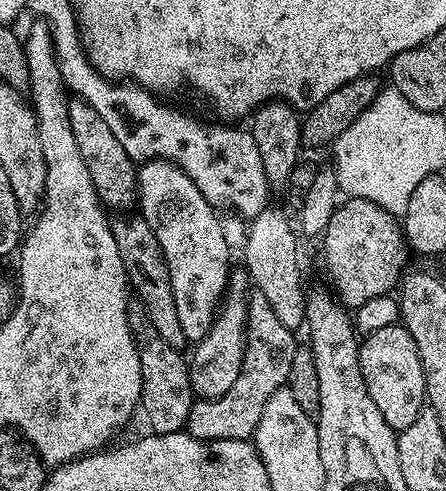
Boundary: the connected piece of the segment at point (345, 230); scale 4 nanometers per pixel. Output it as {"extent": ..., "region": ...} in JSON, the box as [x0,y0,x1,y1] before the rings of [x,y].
{"extent":[323,198,407,310],"region":[[[345,198],[334,208],[323,233],[325,240],[325,268],[333,279],[332,291],[346,309],[356,310],[367,302],[367,298],[379,298],[390,295],[398,287],[399,281],[406,271],[405,252],[407,241],[398,217],[391,215],[383,206],[367,198]]]}

